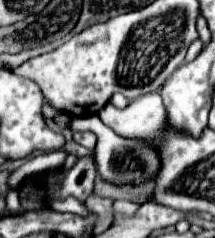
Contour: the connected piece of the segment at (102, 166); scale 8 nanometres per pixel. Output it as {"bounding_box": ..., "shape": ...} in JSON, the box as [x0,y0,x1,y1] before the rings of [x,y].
{"bounding_box":[70,114,158,185],"shape":[[[97,114],[72,117],[70,129],[72,131],[88,129],[88,131],[92,131],[98,137],[94,159],[96,159],[96,165],[98,165],[98,171],[100,171],[102,179],[112,181],[112,183],[134,183],[134,185],[140,185],[144,181],[150,181],[156,175],[156,171],[158,171],[156,151],[152,147],[144,145],[144,143],[132,143],[130,139],[122,139],[122,137],[114,135],[114,131],[110,127],[106,127]]]}

